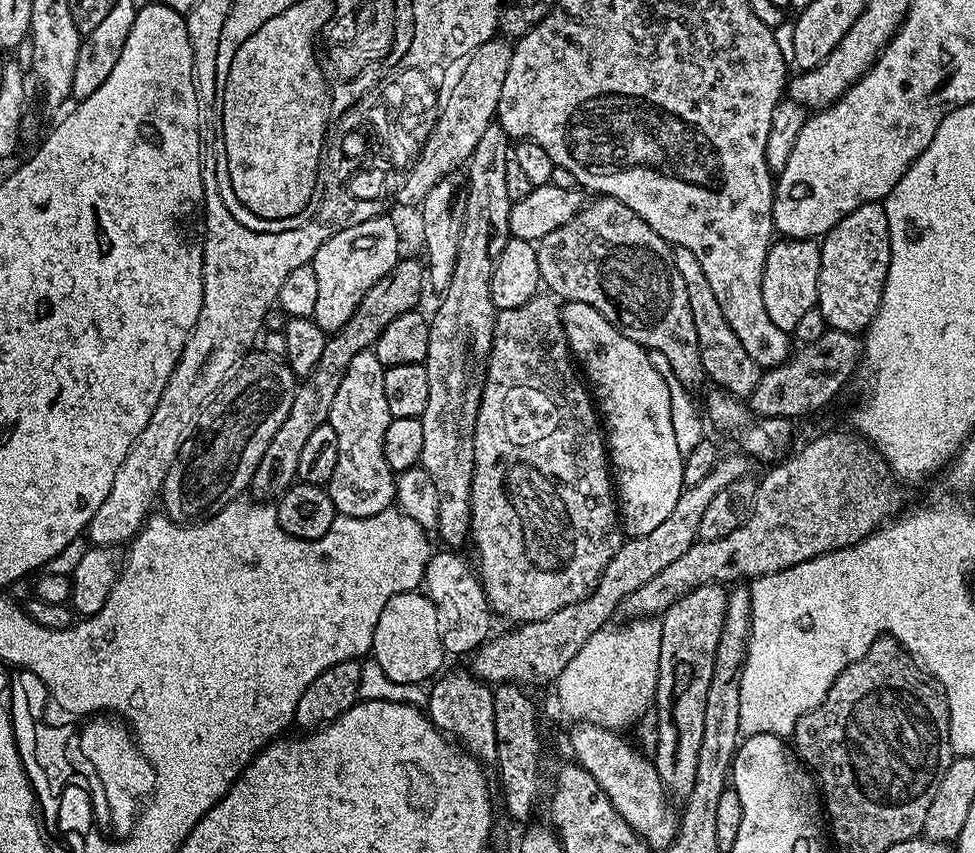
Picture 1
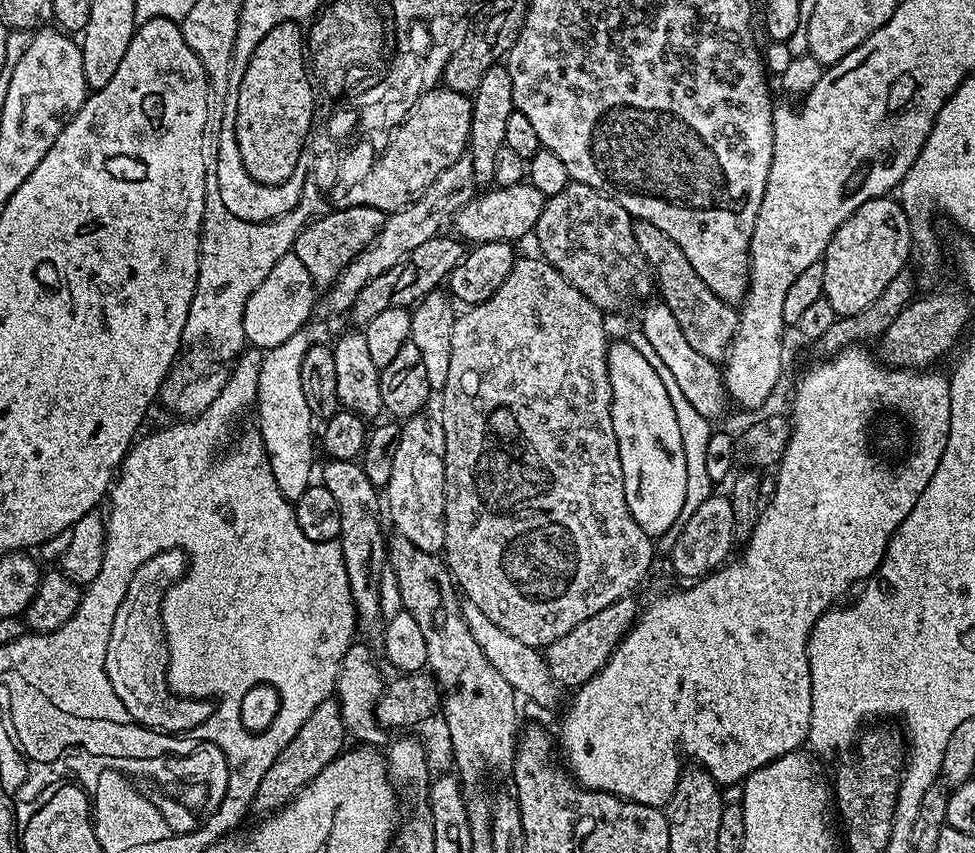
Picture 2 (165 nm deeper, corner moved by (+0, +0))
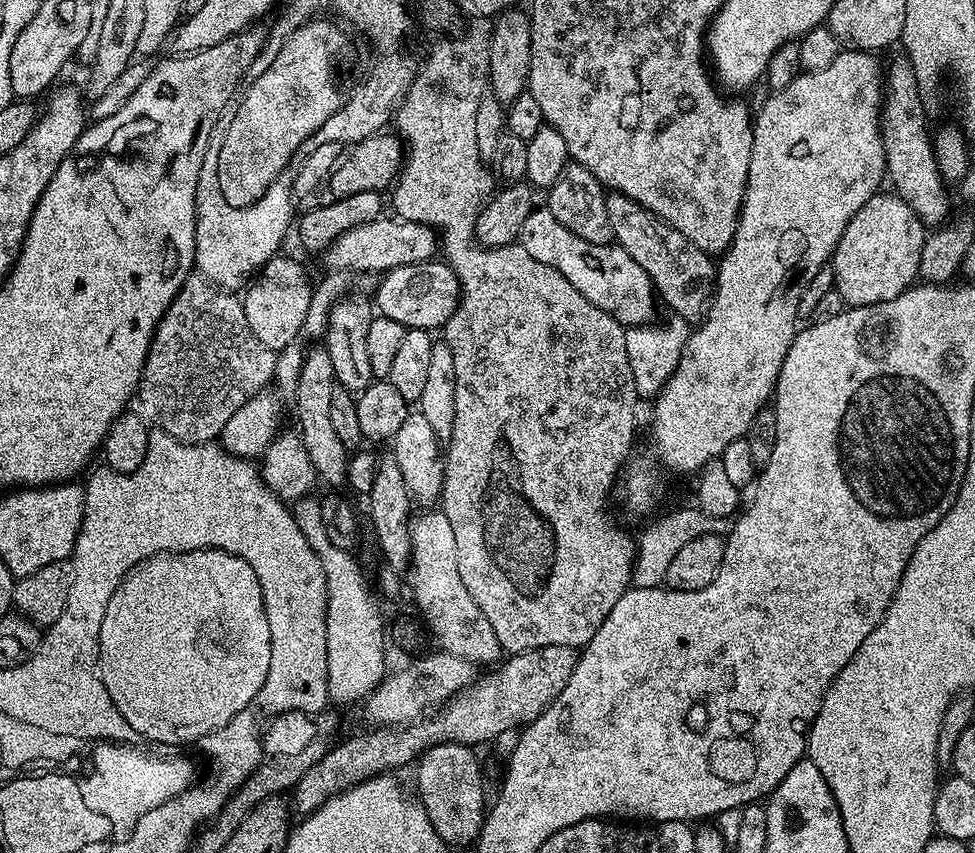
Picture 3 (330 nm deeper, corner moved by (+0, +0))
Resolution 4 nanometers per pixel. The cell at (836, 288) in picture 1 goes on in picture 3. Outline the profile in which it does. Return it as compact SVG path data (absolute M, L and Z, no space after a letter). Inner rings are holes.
M873 194L864 203L862 210L854 214L854 218L848 220L848 225L840 233L840 241L834 246L830 266L834 270L836 279L834 289L842 296L845 305L857 308L858 306L870 306L878 302L890 302L898 298L907 288L913 287L920 269L922 246L926 235L926 226L906 206L906 202L895 194L880 196Z

